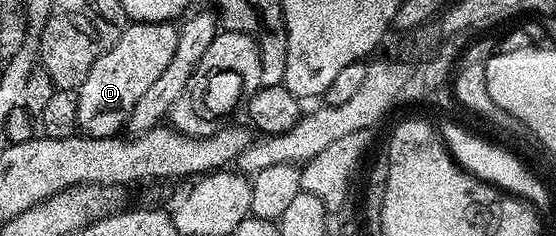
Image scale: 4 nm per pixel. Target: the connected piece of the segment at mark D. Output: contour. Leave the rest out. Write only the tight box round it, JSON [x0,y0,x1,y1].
[77,20,178,138]

